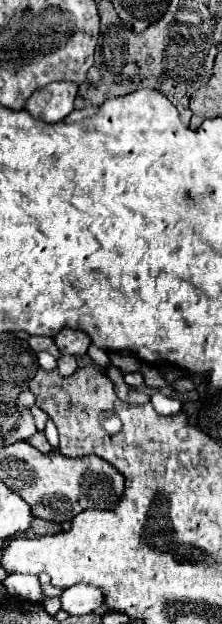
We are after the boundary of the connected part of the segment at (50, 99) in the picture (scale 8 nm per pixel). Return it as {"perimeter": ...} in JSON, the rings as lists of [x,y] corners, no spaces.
{"perimeter":[[[51,83],[29,97],[25,111],[31,117],[41,119],[45,123],[57,123],[73,111],[75,95],[77,95],[75,83]]]}

